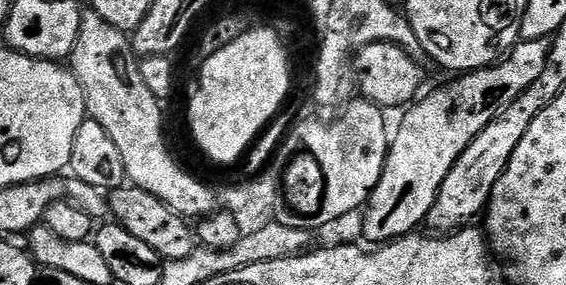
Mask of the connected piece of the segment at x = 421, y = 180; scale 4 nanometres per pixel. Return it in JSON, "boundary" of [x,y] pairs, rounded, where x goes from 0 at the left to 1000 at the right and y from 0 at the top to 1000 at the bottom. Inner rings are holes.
{"boundary":[[[970,137],[922,140],[878,225],[811,263],[804,295],[769,323],[754,319],[716,382],[717,411],[703,467],[694,467],[671,639],[657,667],[638,747],[640,828],[648,860],[691,856],[710,828],[737,818],[751,789],[753,758],[770,709],[770,681],[777,681],[777,653],[784,625],[792,625],[792,596],[799,596],[806,554],[820,540],[855,442],[890,400],[890,386],[898,386],[898,372],[905,372],[905,358],[912,358],[954,260],[961,260],[972,158]]]}

